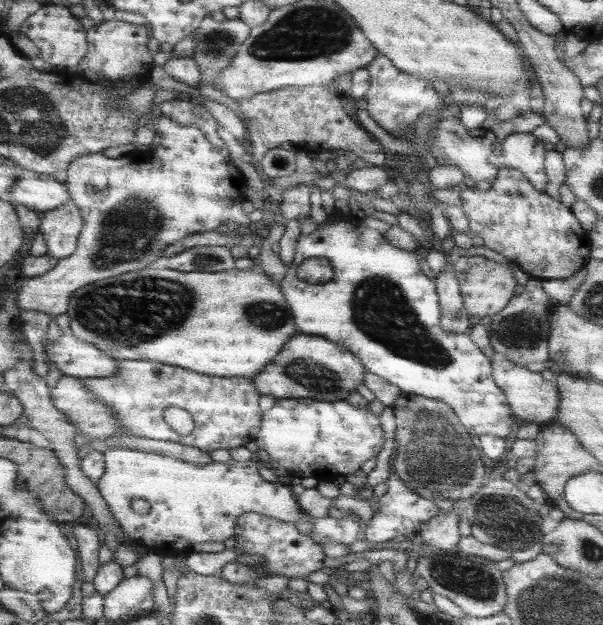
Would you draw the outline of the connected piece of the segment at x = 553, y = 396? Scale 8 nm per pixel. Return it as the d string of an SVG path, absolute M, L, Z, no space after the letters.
M494 358L492 360L492 380L494 384L504 392L506 396L506 404L510 406L512 416L520 422L520 424L546 424L552 422L552 418L556 416L556 406L558 406L558 390L556 390L556 382L554 380L542 380L540 374L526 370L524 366L516 366L510 360L504 358Z

